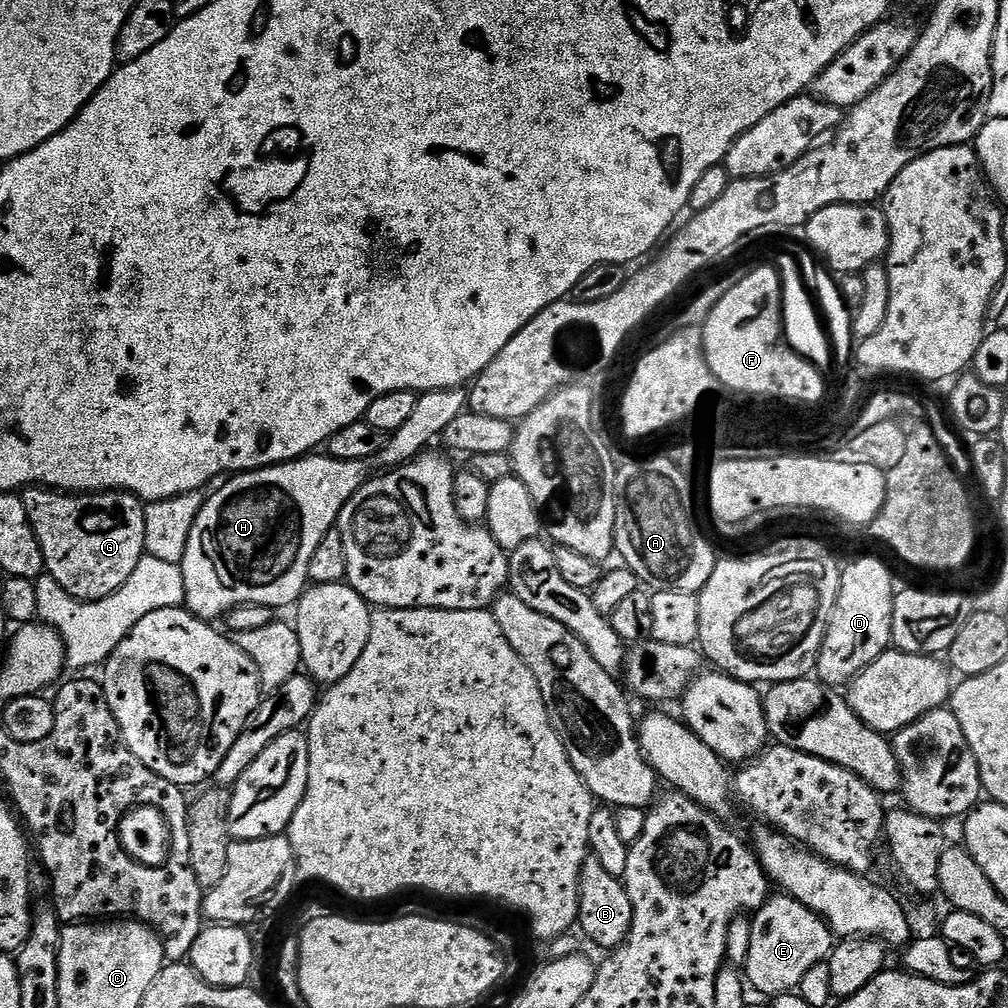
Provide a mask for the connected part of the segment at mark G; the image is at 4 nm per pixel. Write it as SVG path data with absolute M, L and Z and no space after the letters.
M29 486L23 489L22 499L26 506L26 514L30 514L30 526L34 526L34 534L38 538L38 542L42 546L42 554L44 555L44 567L47 575L54 578L54 582L58 582L58 586L62 586L62 590L66 590L66 594L73 596L75 600L101 600L110 594L114 594L126 582L126 578L130 578L130 574L134 574L134 566L138 566L138 562L144 555L144 543L146 542L146 518L144 510L145 501L132 495L131 492L94 492L91 494L65 494L59 490L45 488L43 486Z

